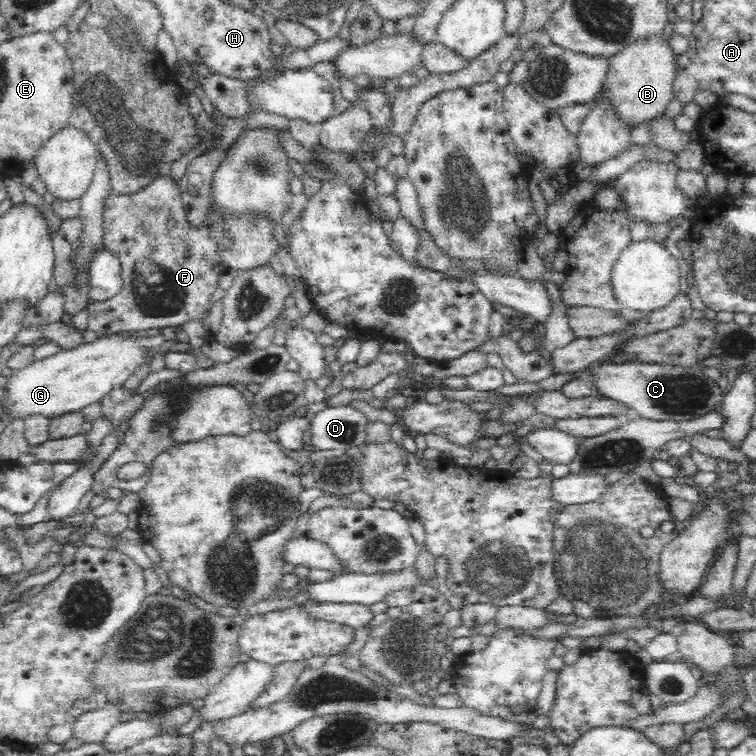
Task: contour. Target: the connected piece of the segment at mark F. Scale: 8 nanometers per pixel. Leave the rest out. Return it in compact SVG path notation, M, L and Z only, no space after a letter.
M170 177L158 178L136 194L110 196L104 209L102 245L120 262L122 286L114 298L89 302L87 329L108 337L124 331L183 325L195 319L204 322L212 305L211 297L219 287L218 277L226 268L218 258L218 243L209 236L209 227L196 228L187 219L178 182Z

